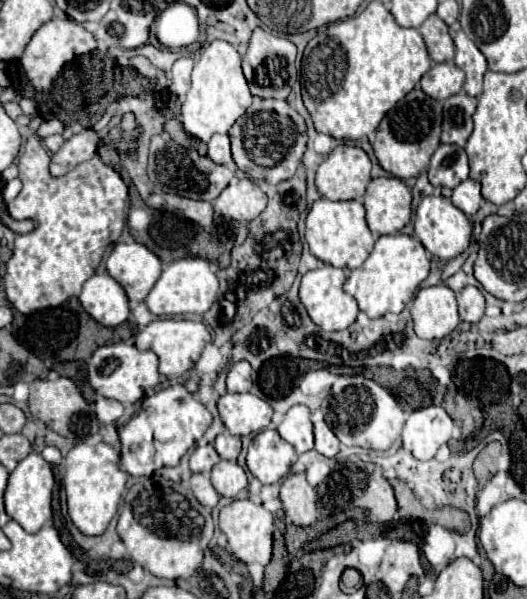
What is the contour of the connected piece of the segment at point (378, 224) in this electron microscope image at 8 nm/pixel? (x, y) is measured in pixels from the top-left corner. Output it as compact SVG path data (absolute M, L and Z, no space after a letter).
M377 177L367 187L365 209L373 235L397 233L411 219L411 191L397 177Z

